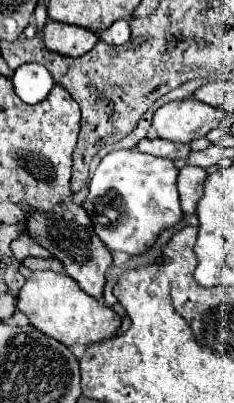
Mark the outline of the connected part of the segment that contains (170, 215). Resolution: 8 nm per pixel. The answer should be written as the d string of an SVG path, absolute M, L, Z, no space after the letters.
M136 148L106 154L88 184L90 192L82 204L104 246L130 256L144 254L162 230L176 226L182 214L176 178L178 168L168 158L142 154Z

